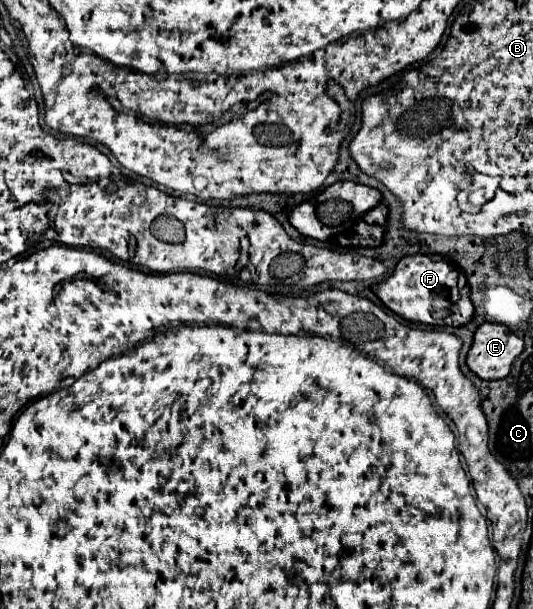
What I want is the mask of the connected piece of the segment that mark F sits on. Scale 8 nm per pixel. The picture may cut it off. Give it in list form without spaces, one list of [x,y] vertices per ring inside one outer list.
[[[410,255],[400,259],[394,273],[372,289],[392,313],[406,321],[434,327],[462,327],[472,321],[474,307],[470,301],[470,289],[460,289],[458,277],[460,273],[454,263],[442,255]]]

